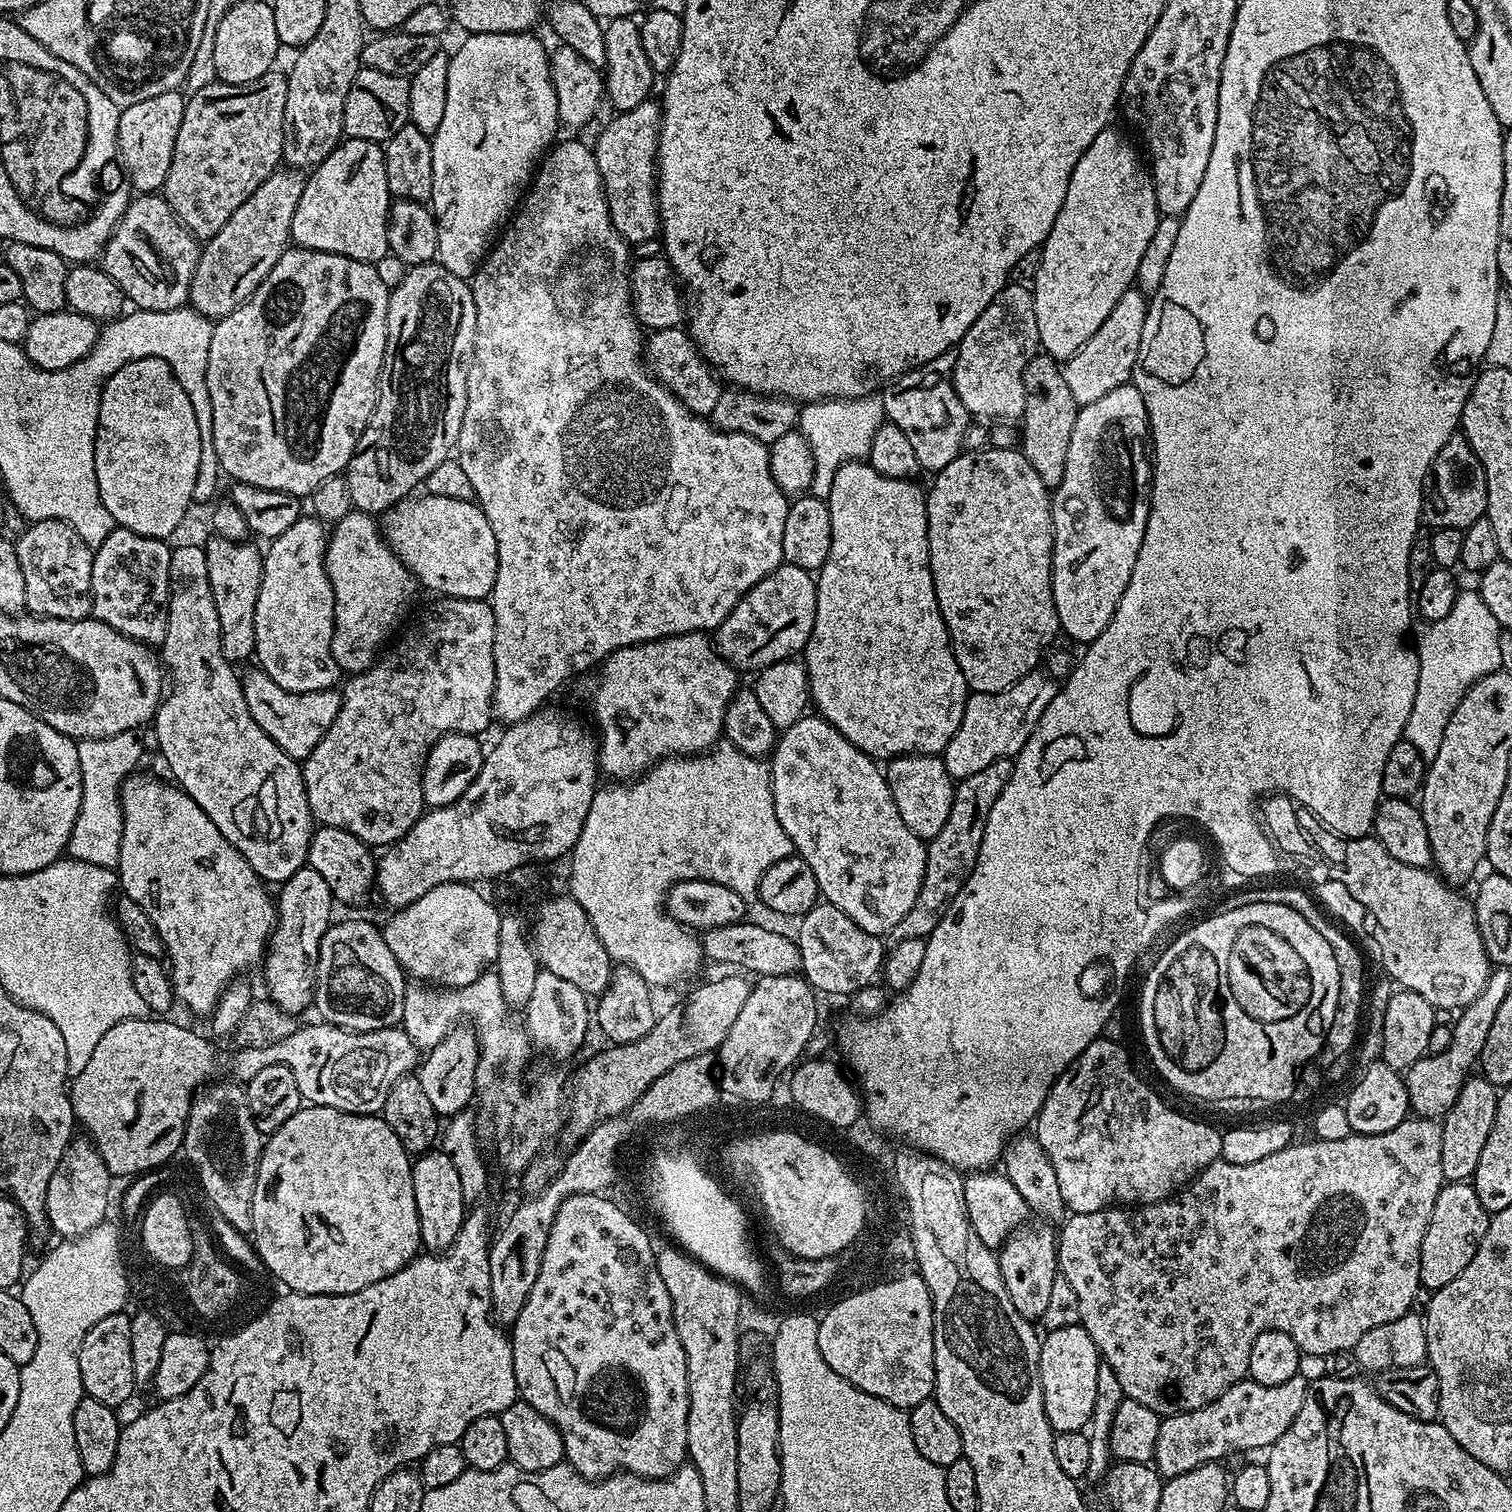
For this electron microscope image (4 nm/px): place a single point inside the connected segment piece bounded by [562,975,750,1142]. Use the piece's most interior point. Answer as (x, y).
(608, 1083)

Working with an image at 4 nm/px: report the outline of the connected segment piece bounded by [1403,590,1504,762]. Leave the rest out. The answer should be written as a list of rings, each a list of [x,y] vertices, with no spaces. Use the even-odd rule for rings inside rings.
[[[1461,591],[1457,595],[1454,606],[1446,618],[1425,623],[1424,629],[1420,633],[1415,633],[1414,647],[1418,658],[1418,690],[1414,694],[1414,707],[1410,710],[1410,718],[1406,718],[1406,730],[1403,739],[1410,742],[1410,746],[1415,746],[1418,754],[1422,754],[1425,762],[1432,761],[1442,747],[1442,734],[1446,734],[1446,726],[1450,722],[1450,714],[1462,702],[1466,690],[1474,686],[1474,682],[1481,680],[1486,674],[1501,671],[1504,660],[1504,652],[1500,649],[1500,635],[1502,629],[1498,618],[1490,614],[1486,607],[1486,602],[1482,602],[1479,591]]]

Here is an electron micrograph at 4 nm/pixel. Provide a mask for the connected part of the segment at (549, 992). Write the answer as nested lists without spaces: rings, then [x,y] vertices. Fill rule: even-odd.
[[[543,970],[534,978],[534,990],[530,993],[530,1002],[522,1009],[523,1027],[533,1049],[549,1052],[556,1060],[566,1060],[574,1055],[584,1044],[590,1028],[590,1000],[574,982],[566,982],[566,978],[558,978]]]

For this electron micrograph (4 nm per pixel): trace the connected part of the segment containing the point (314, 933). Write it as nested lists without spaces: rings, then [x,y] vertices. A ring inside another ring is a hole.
[[[305,866],[279,887],[276,901],[276,926],[268,937],[262,961],[264,980],[268,983],[266,996],[282,1011],[299,1014],[307,1008],[309,1011],[314,1000],[320,940],[334,920],[332,891],[317,871]]]

